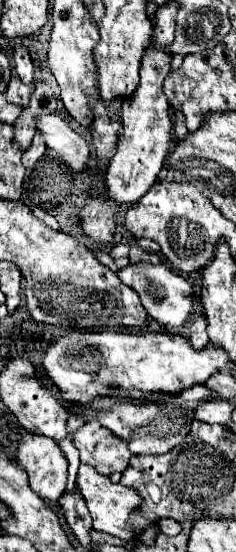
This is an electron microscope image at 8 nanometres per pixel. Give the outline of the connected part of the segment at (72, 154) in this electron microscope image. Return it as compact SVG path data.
M57 114L41 116L37 128L43 132L45 144L75 172L85 172L91 156L87 140L71 130L71 126Z

